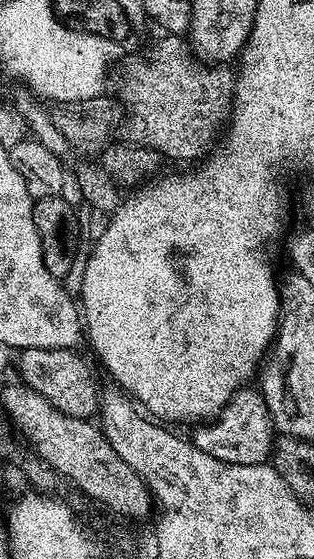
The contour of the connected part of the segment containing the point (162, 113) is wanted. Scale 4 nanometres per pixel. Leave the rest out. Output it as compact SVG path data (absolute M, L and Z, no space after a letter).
M181 36L160 37L158 49L152 50L150 57L130 57L122 69L120 104L124 116L120 122L120 133L126 136L123 138L129 144L157 149L163 158L197 162L211 152L210 144L214 140L215 144L223 132L224 122L229 118L234 103L236 73L225 64L207 63L199 59Z

